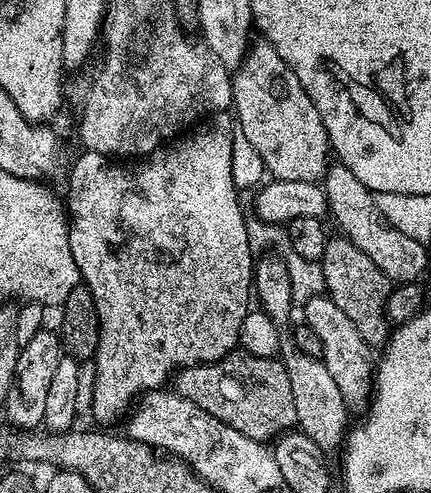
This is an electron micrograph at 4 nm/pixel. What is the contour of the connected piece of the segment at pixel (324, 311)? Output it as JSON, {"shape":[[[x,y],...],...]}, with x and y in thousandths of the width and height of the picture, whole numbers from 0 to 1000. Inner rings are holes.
{"shape":[[[745,594],[724,606],[703,609],[705,623],[703,653],[749,692],[749,716],[745,728],[763,751],[766,765],[782,775],[796,809],[812,826],[842,824],[861,803],[865,787],[868,732],[858,728],[863,706],[831,673],[828,661],[812,651],[812,643],[787,627],[784,619]]]}

